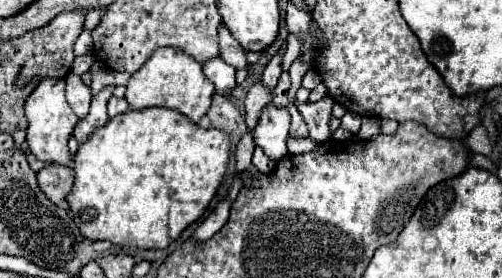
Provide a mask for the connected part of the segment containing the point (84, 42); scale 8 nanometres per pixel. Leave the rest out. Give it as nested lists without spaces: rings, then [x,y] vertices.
[[[88,30],[82,31],[81,35],[76,40],[74,45],[74,53],[76,57],[94,50],[91,32],[92,31]]]

